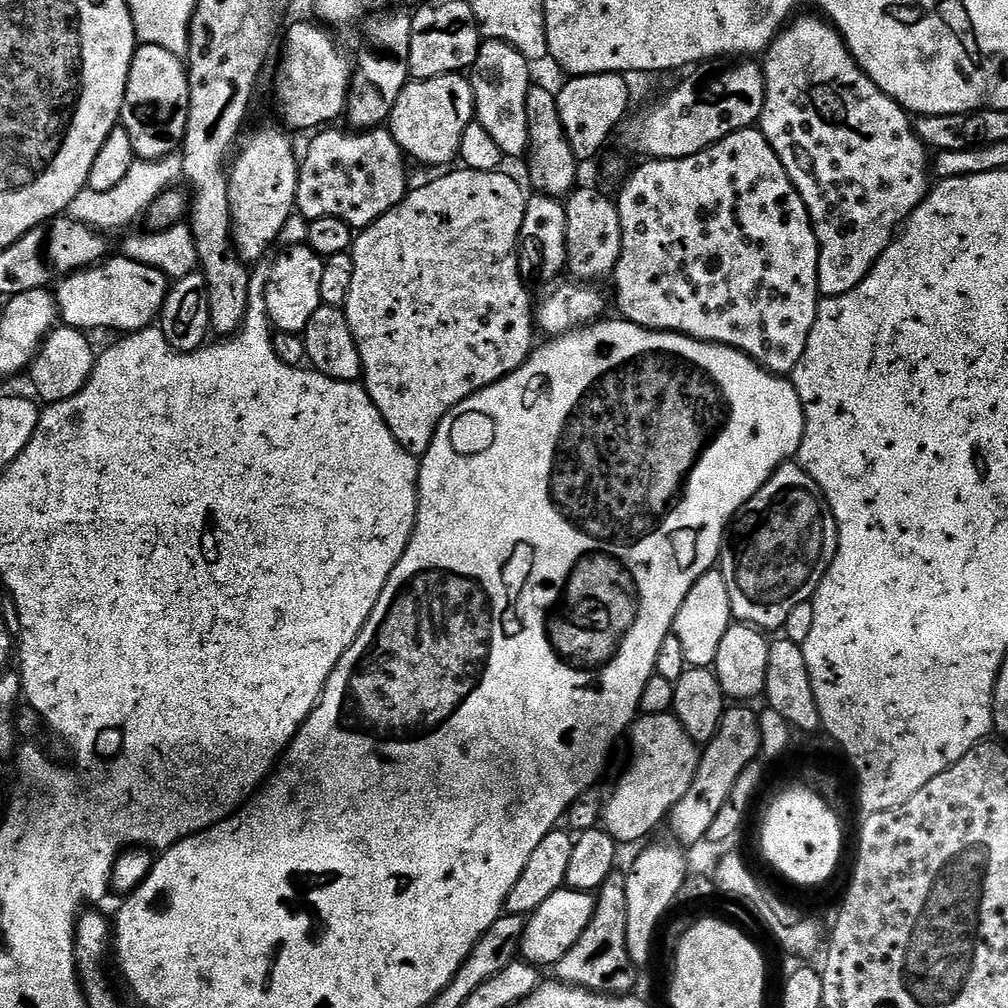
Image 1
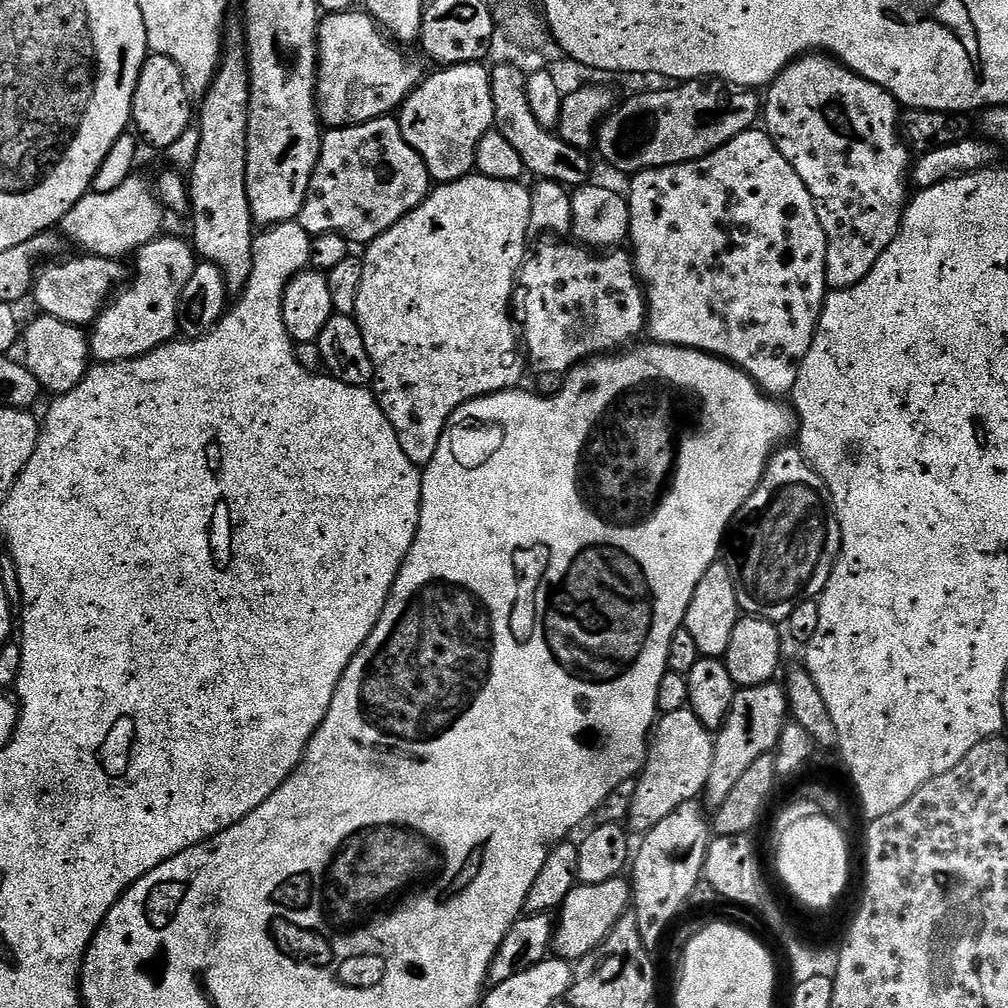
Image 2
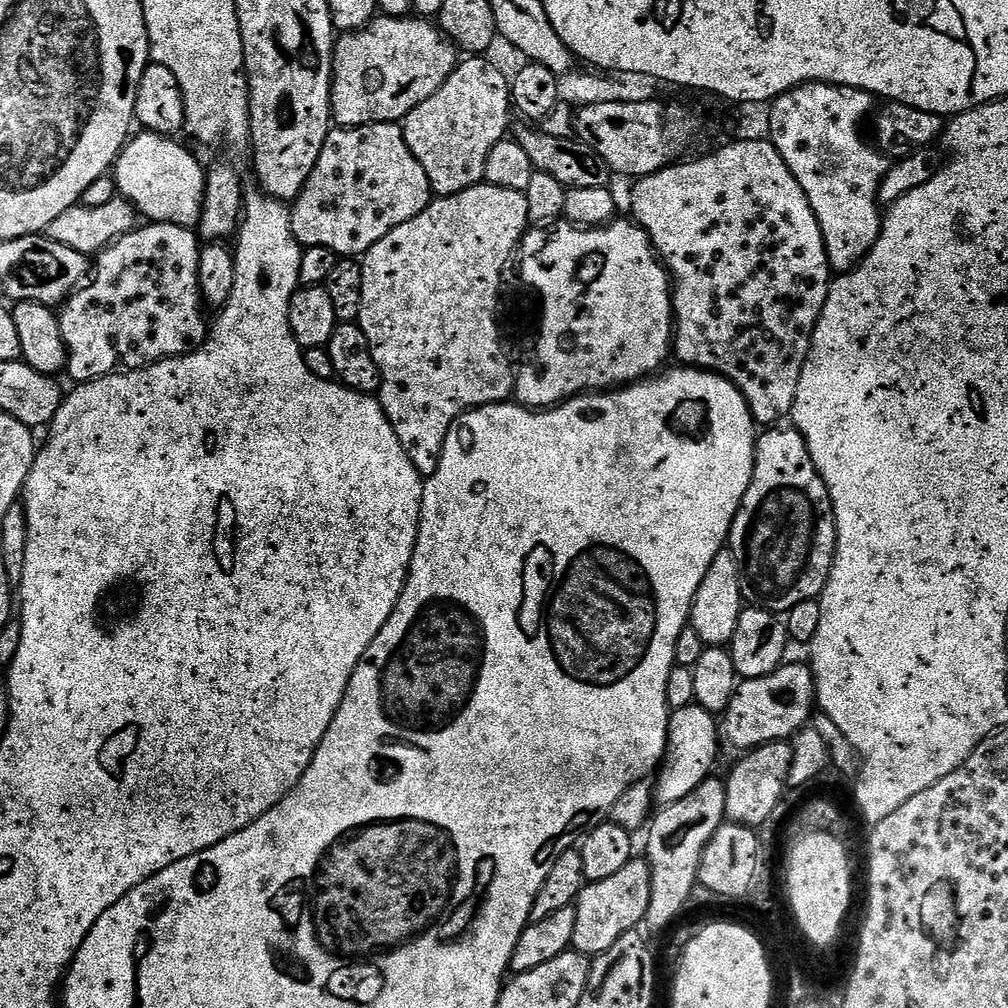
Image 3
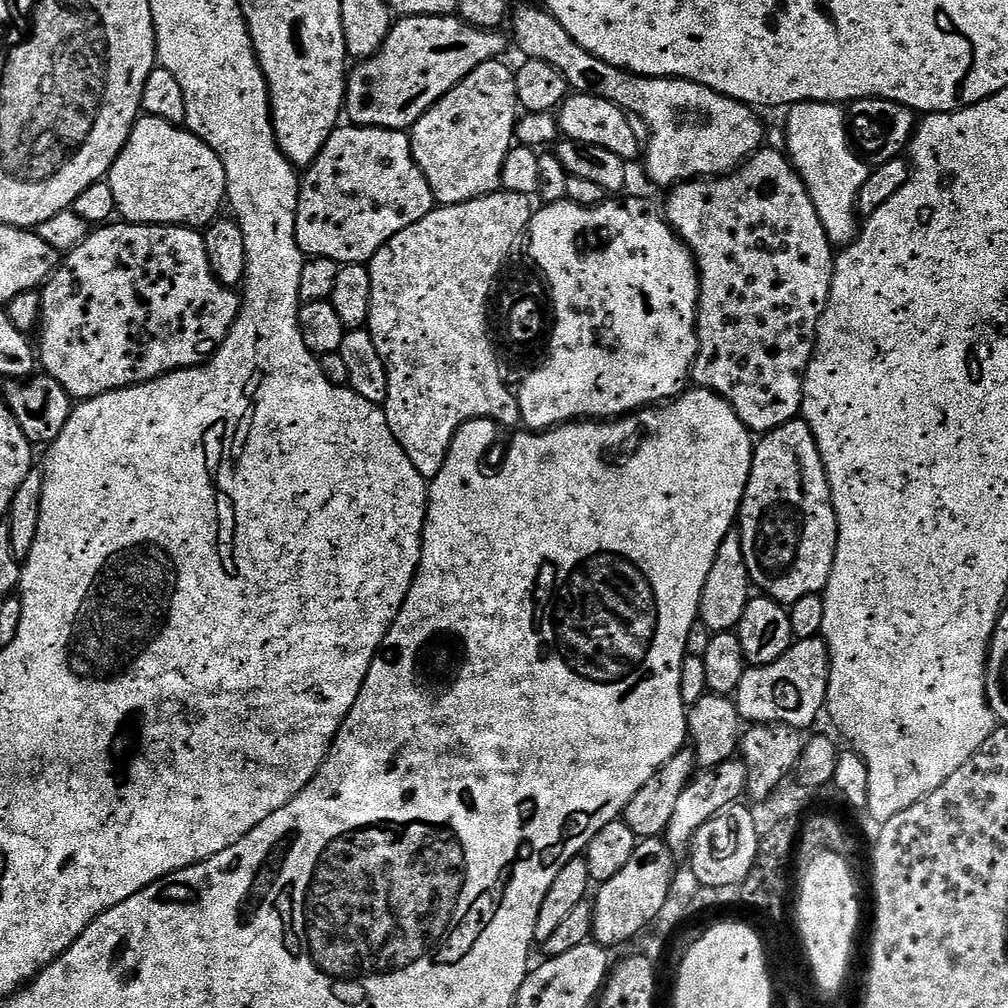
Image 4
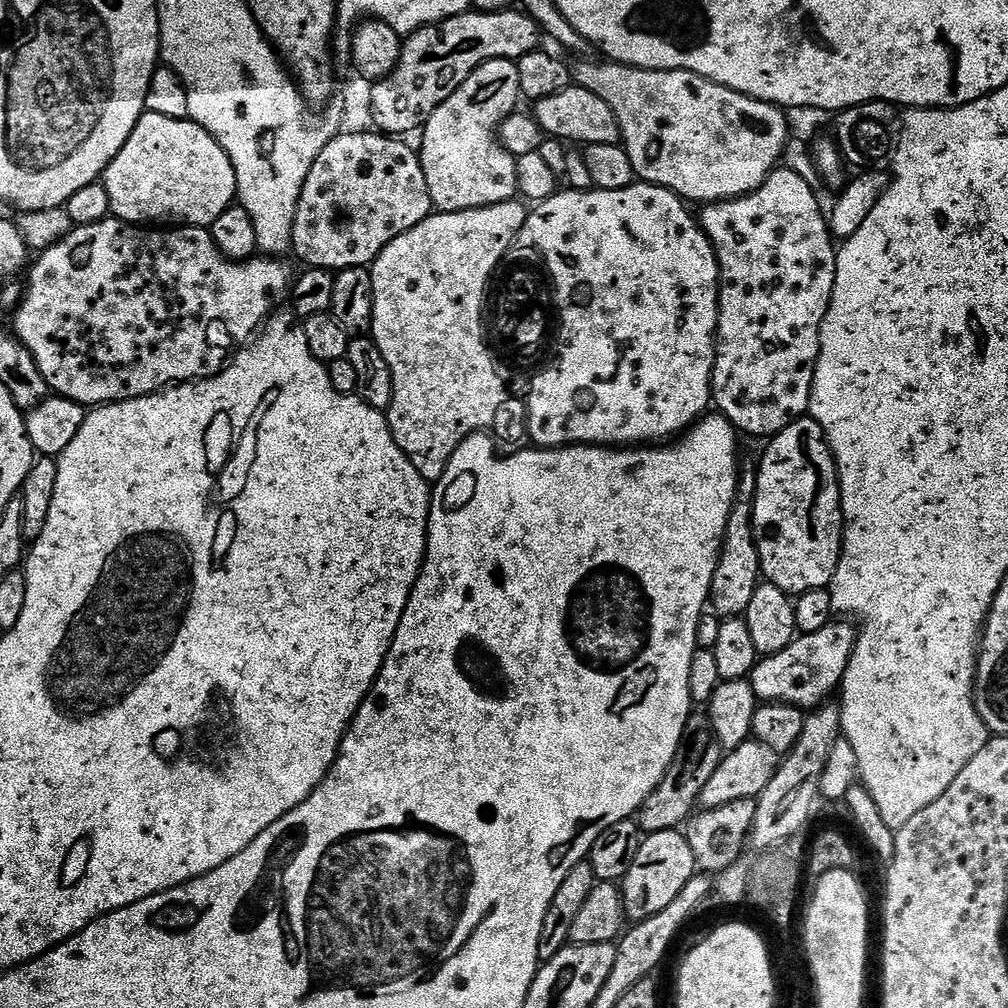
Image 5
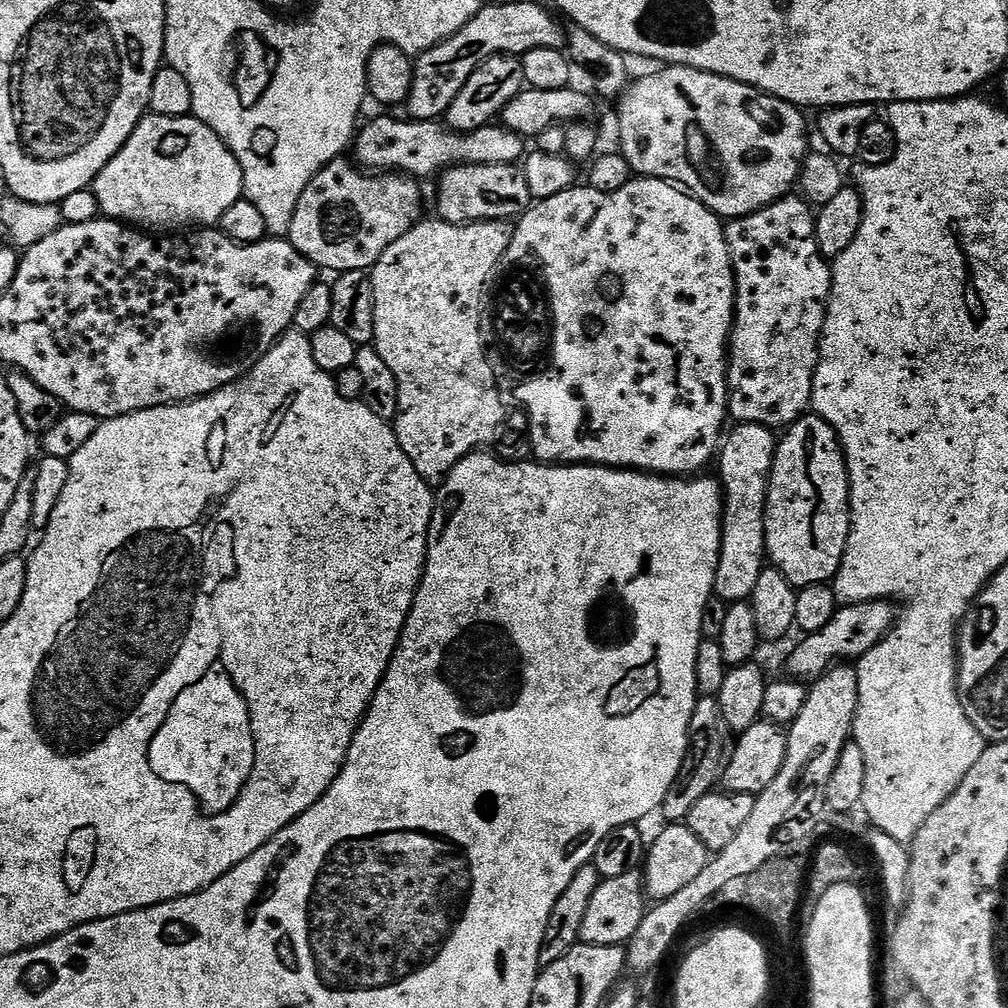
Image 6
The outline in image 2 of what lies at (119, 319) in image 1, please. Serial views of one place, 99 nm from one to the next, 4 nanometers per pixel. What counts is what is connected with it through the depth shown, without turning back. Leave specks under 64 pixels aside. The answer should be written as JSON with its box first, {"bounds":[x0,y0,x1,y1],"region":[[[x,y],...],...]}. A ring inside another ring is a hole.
{"bounds":[30,254,125,326],"region":[[[87,254],[76,255],[80,256],[73,260],[64,261],[64,258],[60,258],[55,262],[45,263],[35,273],[30,296],[31,299],[36,299],[43,315],[53,316],[62,322],[88,326],[99,316],[113,293],[121,287],[125,279],[124,268],[120,260],[107,260]]]}

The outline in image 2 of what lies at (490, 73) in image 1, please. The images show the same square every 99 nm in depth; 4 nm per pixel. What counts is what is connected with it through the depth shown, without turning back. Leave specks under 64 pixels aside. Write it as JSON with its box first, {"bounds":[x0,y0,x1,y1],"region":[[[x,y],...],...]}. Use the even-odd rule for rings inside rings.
{"bounds":[491,64,592,186],"region":[[[500,64],[497,68],[491,69],[492,74],[492,93],[494,94],[494,118],[496,119],[495,131],[502,134],[502,138],[506,138],[506,142],[510,142],[510,146],[514,146],[514,150],[518,150],[525,169],[529,173],[533,172],[536,178],[540,180],[553,180],[565,186],[579,186],[589,183],[592,172],[592,164],[588,161],[589,153],[587,151],[570,146],[565,140],[560,139],[555,131],[538,126],[538,118],[534,118],[534,114],[530,114],[530,102],[526,102],[526,72],[525,69],[515,68],[512,64]]]}

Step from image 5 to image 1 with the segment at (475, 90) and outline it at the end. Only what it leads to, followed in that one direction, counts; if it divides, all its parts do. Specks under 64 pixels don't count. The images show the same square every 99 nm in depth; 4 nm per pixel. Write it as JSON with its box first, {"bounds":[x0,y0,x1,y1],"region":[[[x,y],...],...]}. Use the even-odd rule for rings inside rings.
{"bounds":[387,75,476,164],"region":[[[467,75],[443,76],[429,80],[412,80],[398,94],[387,129],[409,157],[424,164],[448,164],[459,157],[462,134],[476,120],[476,103],[472,81]]]}

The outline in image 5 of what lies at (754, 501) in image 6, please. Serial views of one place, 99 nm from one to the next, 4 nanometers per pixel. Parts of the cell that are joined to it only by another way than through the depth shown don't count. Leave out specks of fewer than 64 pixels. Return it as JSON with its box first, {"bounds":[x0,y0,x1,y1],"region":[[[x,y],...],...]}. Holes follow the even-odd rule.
{"bounds":[710,470,762,618],"region":[[[744,470],[740,473],[740,482],[736,489],[736,504],[726,526],[724,544],[720,547],[718,566],[714,570],[710,608],[721,618],[740,618],[754,598],[754,590],[762,582],[758,546],[752,533],[752,500],[756,497],[756,473]]]}

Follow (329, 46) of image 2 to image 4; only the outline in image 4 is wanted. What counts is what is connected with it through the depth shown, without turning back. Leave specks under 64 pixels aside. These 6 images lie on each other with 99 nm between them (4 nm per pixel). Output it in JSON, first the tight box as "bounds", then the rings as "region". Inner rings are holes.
{"bounds":[346,15,510,129],"region":[[[459,15],[400,16],[373,56],[359,61],[346,77],[346,116],[361,128],[411,129],[462,78],[482,62],[503,57],[510,40],[503,31],[475,28]]]}

